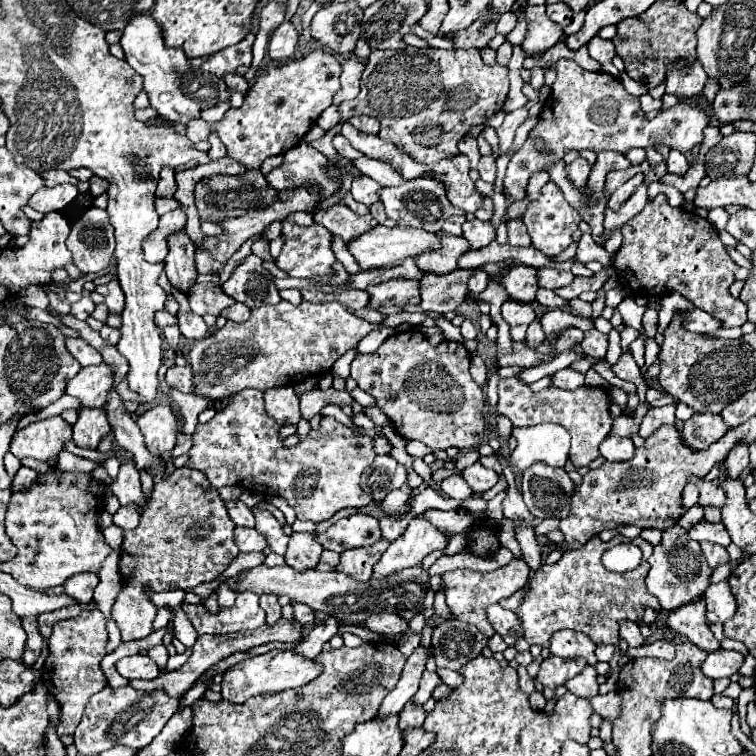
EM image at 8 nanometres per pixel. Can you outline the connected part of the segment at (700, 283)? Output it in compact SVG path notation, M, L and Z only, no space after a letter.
M656 195L622 227L622 235L622 247L614 255L612 265L622 275L620 281L632 295L662 297L676 291L692 301L694 307L718 319L722 327L740 327L748 321L746 303L728 293L738 267L728 257L716 229L706 219L682 207L670 207L664 195Z

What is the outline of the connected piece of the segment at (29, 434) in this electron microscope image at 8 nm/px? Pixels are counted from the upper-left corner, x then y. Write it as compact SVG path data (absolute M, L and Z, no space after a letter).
M62 417L40 419L16 431L10 451L18 459L34 457L38 461L48 461L62 451L66 439L72 439L72 427Z

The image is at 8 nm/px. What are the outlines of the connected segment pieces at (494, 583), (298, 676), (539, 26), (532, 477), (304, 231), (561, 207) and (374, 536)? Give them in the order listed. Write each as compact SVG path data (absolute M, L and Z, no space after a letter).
M514 559L514 561L510 561L510 565L496 569L492 573L480 573L480 571L472 571L472 569L448 571L442 575L442 581L446 583L446 603L456 619L474 625L484 635L492 637L496 631L492 629L492 625L486 619L486 607L492 603L498 603L500 599L506 599L512 593L516 593L518 589L522 589L524 583L528 581L528 573L530 573L530 567L522 559L520 561Z
M270 651L266 655L256 655L252 659L244 659L232 669L224 673L222 681L222 697L232 703L246 703L250 697L264 693L278 693L294 687L302 687L314 681L322 673L322 665L314 663L314 659L306 659L294 651Z
M530 5L526 9L526 21L528 21L528 35L522 43L526 55L546 51L564 37L562 27L546 15L546 5Z
M536 463L522 475L522 497L528 511L538 519L566 519L574 483L564 469Z
M282 221L282 235L284 247L278 257L278 267L286 275L312 279L312 277L328 277L328 273L332 273L332 261L336 261L332 251L332 233L324 225L314 223L310 227L302 227L292 221Z
M550 181L542 187L542 193L538 197L538 201L528 203L528 209L522 217L522 221L528 227L528 235L532 237L532 245L546 253L546 255L560 255L570 243L572 243L572 233L578 229L578 223L582 221L580 215L568 205L568 201L564 201L564 195L560 193L560 189Z
M356 513L352 517L340 519L332 527L328 527L328 531L324 531L324 533L318 533L318 535L314 533L314 537L324 549L342 553L342 551L354 549L354 547L368 547L368 545L376 543L382 535L380 535L378 519Z

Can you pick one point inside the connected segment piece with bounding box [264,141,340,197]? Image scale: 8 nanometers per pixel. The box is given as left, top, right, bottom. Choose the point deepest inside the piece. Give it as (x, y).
(301, 164)

